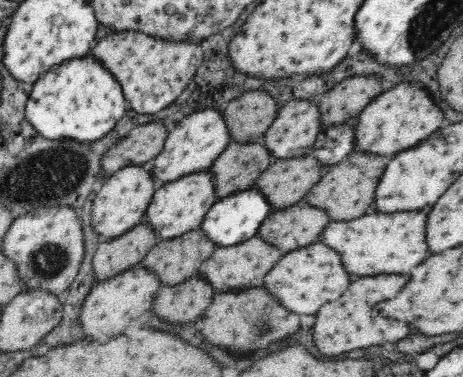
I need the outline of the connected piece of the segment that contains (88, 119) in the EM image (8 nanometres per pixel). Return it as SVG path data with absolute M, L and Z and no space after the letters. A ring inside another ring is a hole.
M83 55L51 67L34 81L25 107L25 117L41 135L47 135L47 139L55 139L55 135L71 135L71 139L90 142L102 139L111 131L125 115L128 104L122 85L115 76L94 55Z

